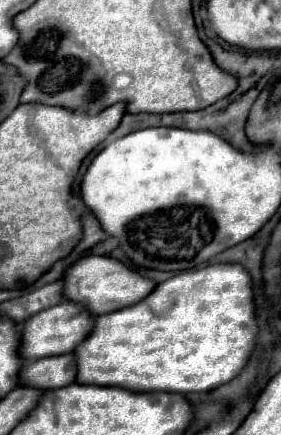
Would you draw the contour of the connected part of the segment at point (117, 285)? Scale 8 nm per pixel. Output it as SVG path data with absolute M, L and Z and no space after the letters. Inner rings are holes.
M89 255L79 259L65 271L65 297L69 301L83 303L93 315L105 315L123 309L125 305L135 305L137 301L143 301L149 293L153 293L155 287L157 283L151 277L127 267L113 257Z

